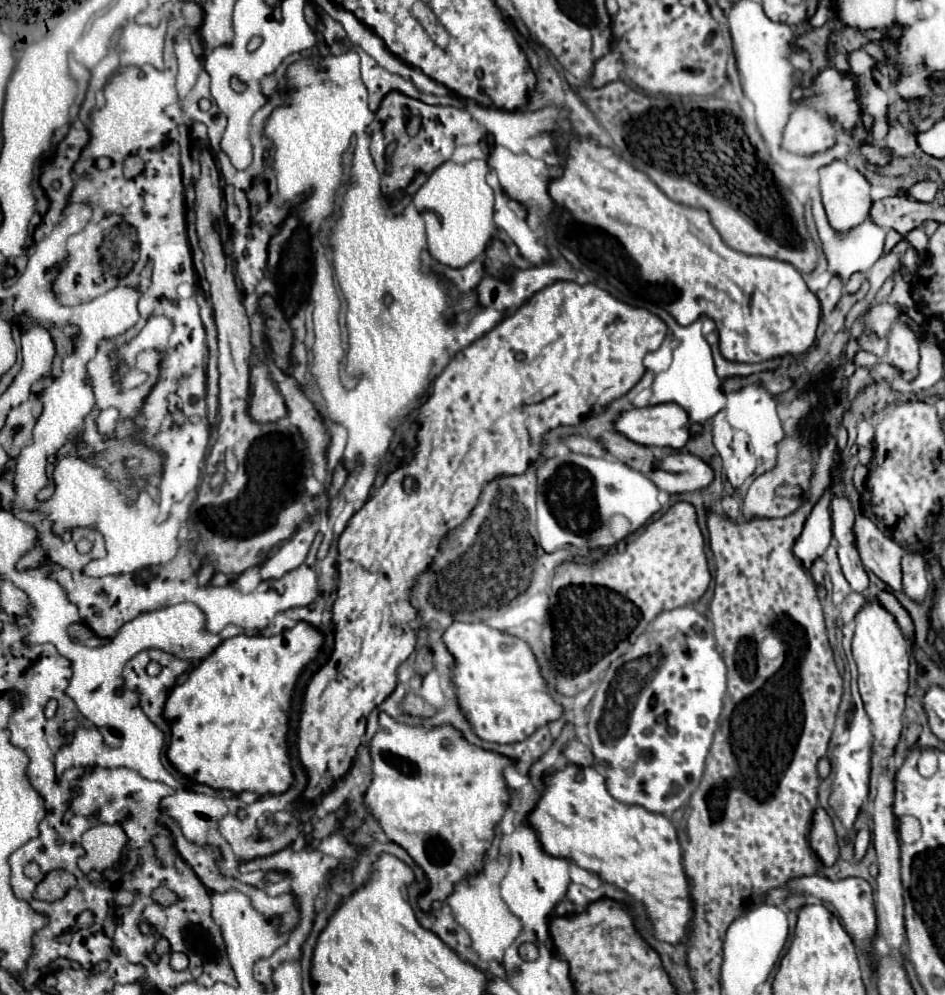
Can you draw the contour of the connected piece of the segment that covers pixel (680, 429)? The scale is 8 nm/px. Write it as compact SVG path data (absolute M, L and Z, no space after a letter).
M661 403L653 407L635 407L629 411L621 411L613 421L615 431L621 431L627 439L639 445L655 445L655 447L671 447L681 449L689 441L689 421L687 413L675 403Z

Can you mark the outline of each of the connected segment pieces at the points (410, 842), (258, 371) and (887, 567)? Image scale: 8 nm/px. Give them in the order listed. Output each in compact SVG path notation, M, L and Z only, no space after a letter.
M379 713L379 731L371 741L369 753L373 761L373 781L363 795L363 803L379 825L383 825L387 839L401 845L425 871L431 887L427 895L419 897L419 905L429 911L433 901L445 901L451 895L455 883L483 867L483 857L491 849L495 827L505 813L503 803L509 799L501 769L511 761L499 753L473 747L451 725L435 729L411 727L397 723L387 713Z
M257 365L251 369L249 415L257 423L277 421L287 415L283 395L277 391L275 383L267 375L267 367L263 367L263 365Z
M857 509L855 525L855 547L859 551L859 557L863 565L873 571L885 585L893 591L901 589L901 557L905 555L905 549L897 545L893 539L883 535L883 531L877 529L877 525L861 511Z

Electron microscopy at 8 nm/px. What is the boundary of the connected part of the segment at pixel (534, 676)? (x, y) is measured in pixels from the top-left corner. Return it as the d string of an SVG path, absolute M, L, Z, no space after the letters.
M453 621L447 627L447 631L443 633L443 643L455 659L455 667L451 669L451 683L457 691L459 707L465 713L465 717L469 719L469 723L471 723L471 727L479 739L491 741L491 743L523 741L535 729L561 717L561 705L555 703L547 695L545 681L541 677L541 669L539 669L539 665L537 665L537 661L529 649L529 645L523 639L501 633L493 627L487 627L485 623Z

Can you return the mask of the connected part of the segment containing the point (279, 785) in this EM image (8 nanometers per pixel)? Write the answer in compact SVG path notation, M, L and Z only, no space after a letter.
M299 621L295 627L275 637L237 635L225 639L209 657L187 673L183 683L173 687L167 699L163 715L171 723L171 743L167 749L171 765L191 781L219 791L251 791L259 795L285 793L293 783L285 741L289 701L301 669L315 659L321 645L321 633L305 621Z

